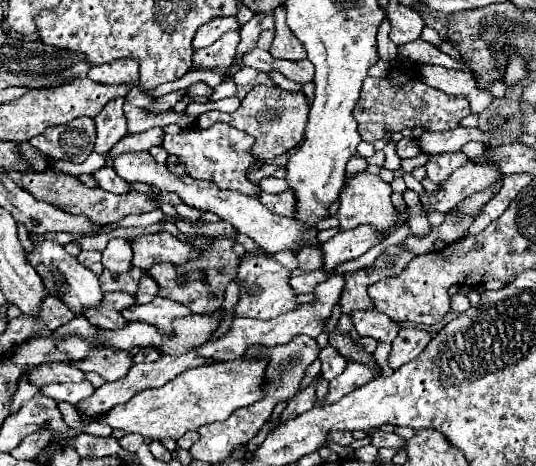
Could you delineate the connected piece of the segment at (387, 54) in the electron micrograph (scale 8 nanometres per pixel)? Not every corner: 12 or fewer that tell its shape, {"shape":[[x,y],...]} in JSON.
{"shape":[[390,19],[378,29],[378,55],[392,61],[398,45],[390,41]]}

